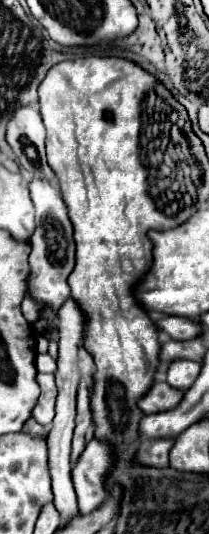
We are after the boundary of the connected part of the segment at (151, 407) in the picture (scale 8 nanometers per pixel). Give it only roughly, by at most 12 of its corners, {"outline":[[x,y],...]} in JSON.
{"outline":[[154,381],[138,407],[148,413],[174,409],[184,393]]}

